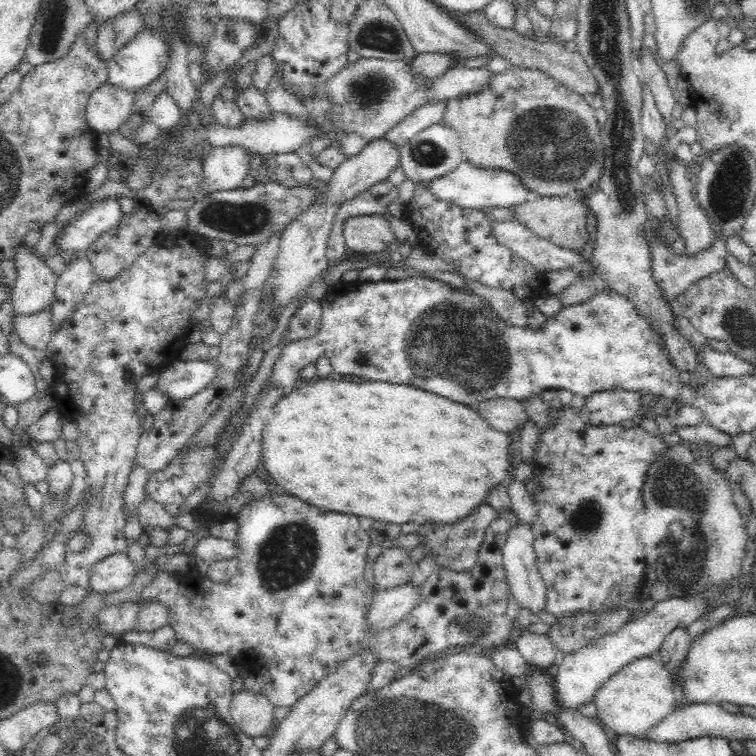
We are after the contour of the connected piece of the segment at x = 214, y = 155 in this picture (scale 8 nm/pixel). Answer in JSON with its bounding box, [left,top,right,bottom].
[200,145,251,196]

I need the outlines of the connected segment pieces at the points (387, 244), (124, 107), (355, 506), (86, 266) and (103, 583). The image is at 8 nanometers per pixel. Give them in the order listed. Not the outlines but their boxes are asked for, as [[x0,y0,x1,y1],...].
[[342,215,395,257],[86,85,134,133],[260,376,508,525],[51,254,96,329],[90,552,139,593]]

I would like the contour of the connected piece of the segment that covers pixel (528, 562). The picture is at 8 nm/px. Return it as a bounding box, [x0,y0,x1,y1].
[501,521,546,614]

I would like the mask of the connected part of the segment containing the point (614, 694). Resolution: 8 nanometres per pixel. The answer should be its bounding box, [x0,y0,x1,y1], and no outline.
[592,656,680,739]

